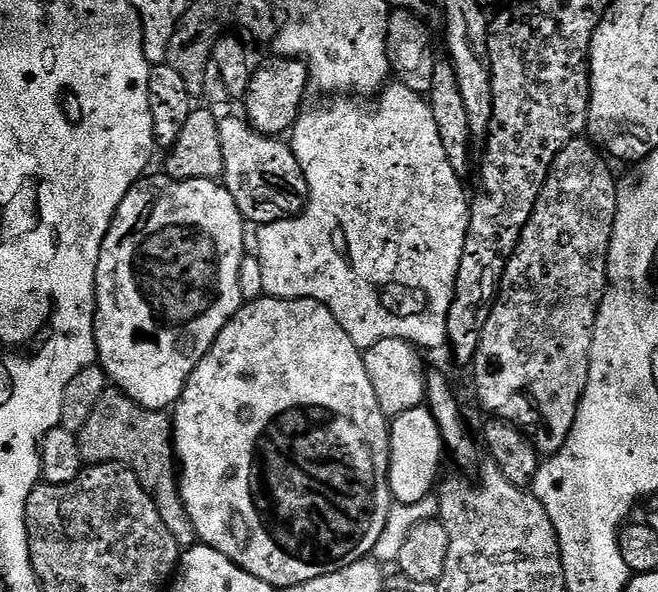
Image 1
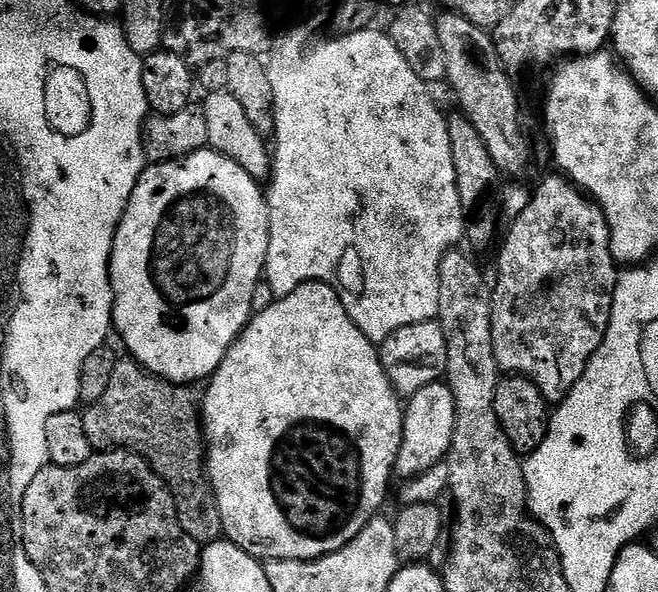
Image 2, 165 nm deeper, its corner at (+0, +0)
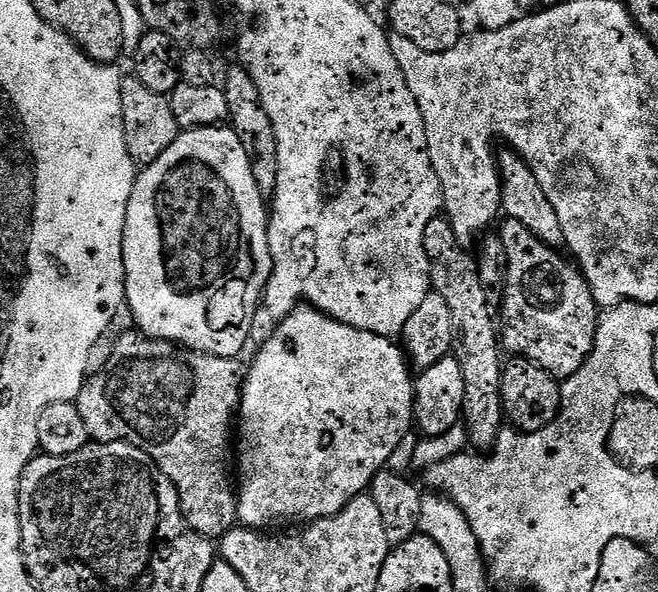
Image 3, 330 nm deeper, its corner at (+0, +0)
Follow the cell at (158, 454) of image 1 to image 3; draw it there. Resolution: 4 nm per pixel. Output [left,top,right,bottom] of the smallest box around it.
[74,330,242,538]

